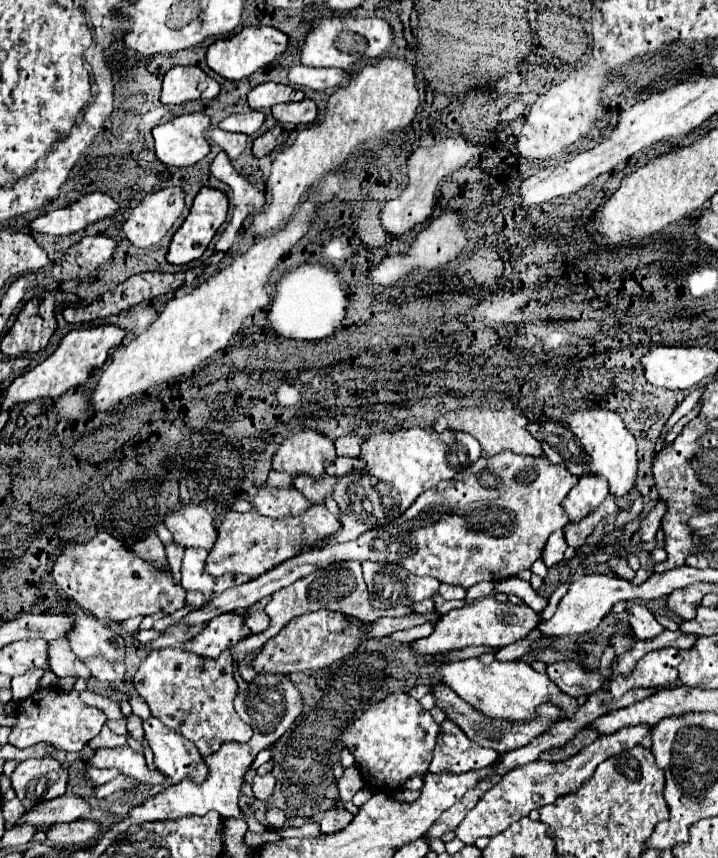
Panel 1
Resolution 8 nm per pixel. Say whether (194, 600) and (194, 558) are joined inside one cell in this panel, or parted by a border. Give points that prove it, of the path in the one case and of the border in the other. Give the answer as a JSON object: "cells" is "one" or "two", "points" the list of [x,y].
{"cells":"two","points":[[186,593],[198,591],[199,593],[203,594],[203,597],[205,597],[205,599],[208,602]]}

